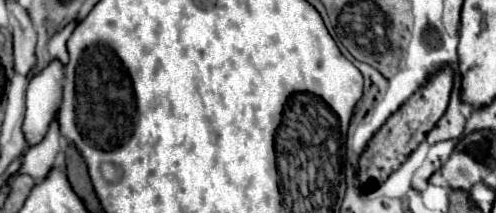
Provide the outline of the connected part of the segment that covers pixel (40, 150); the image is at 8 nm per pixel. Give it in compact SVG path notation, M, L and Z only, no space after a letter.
M55 118L51 122L45 138L39 144L25 150L19 174L29 174L35 180L47 178L47 174L55 166L55 156L57 156L59 148L61 148L61 132L59 132L59 122Z

